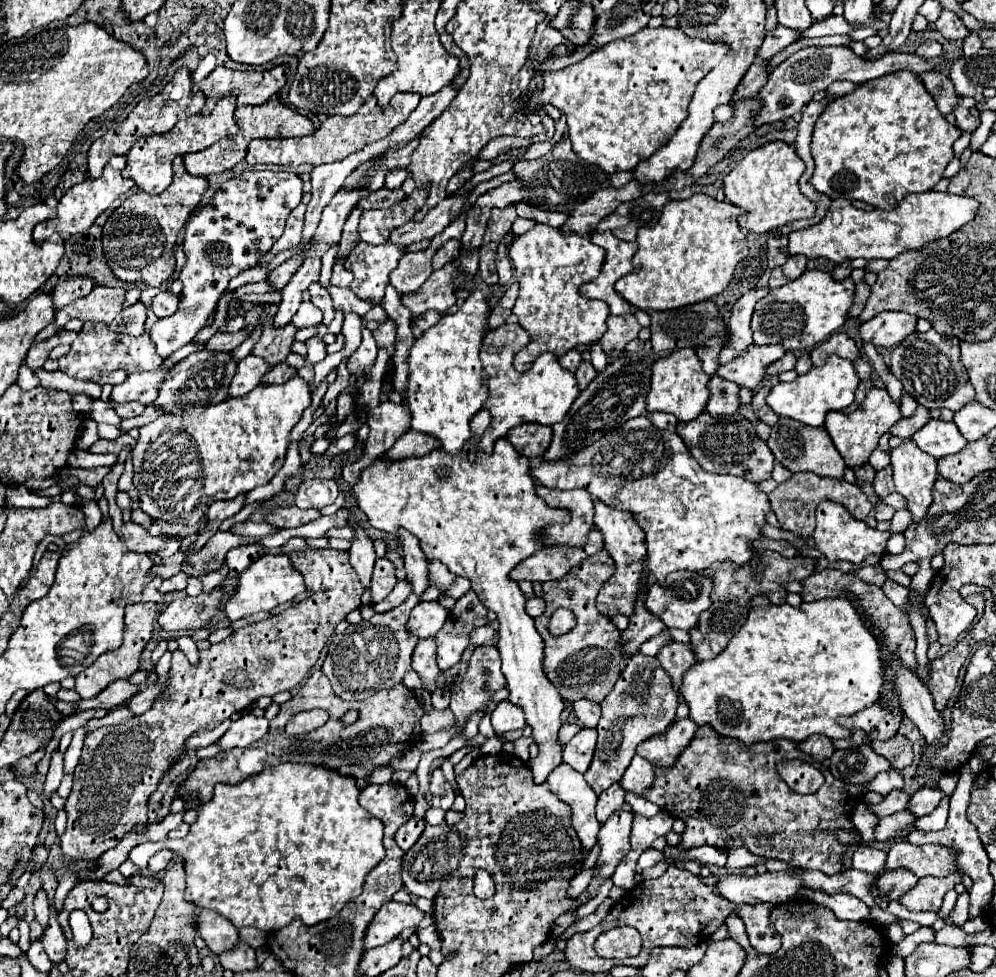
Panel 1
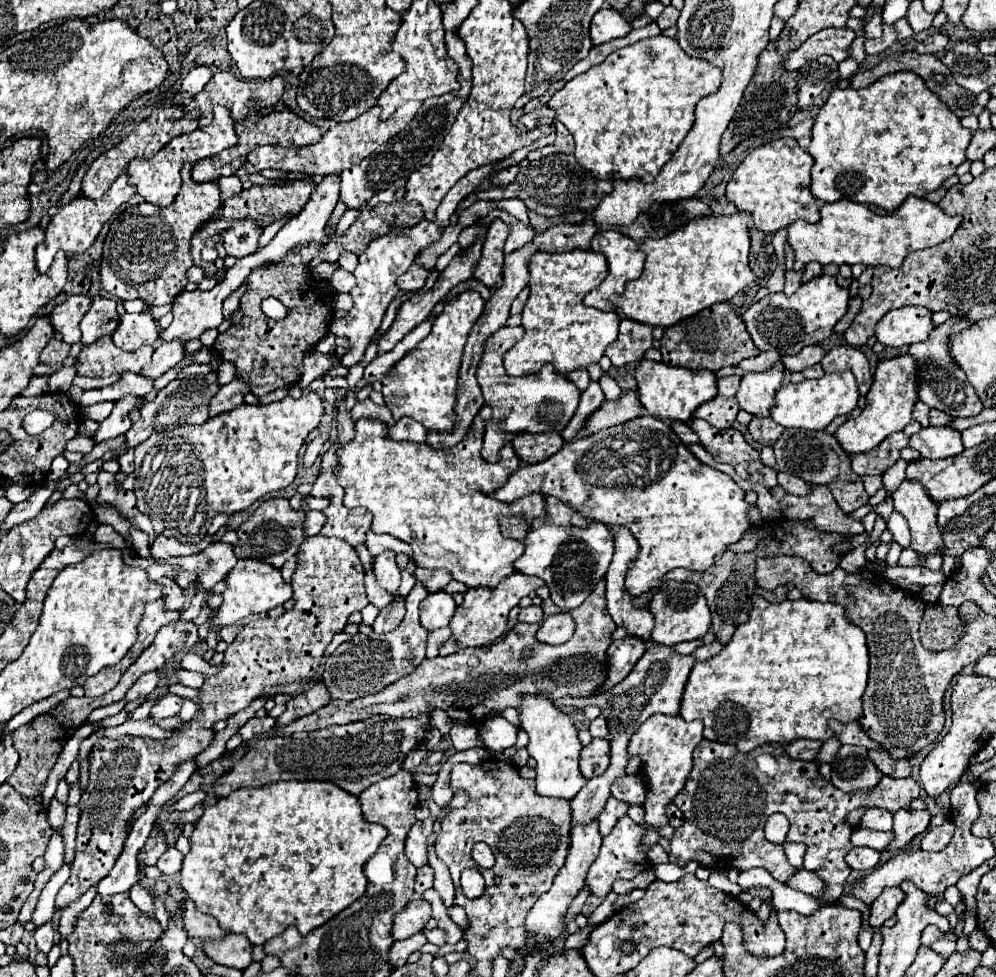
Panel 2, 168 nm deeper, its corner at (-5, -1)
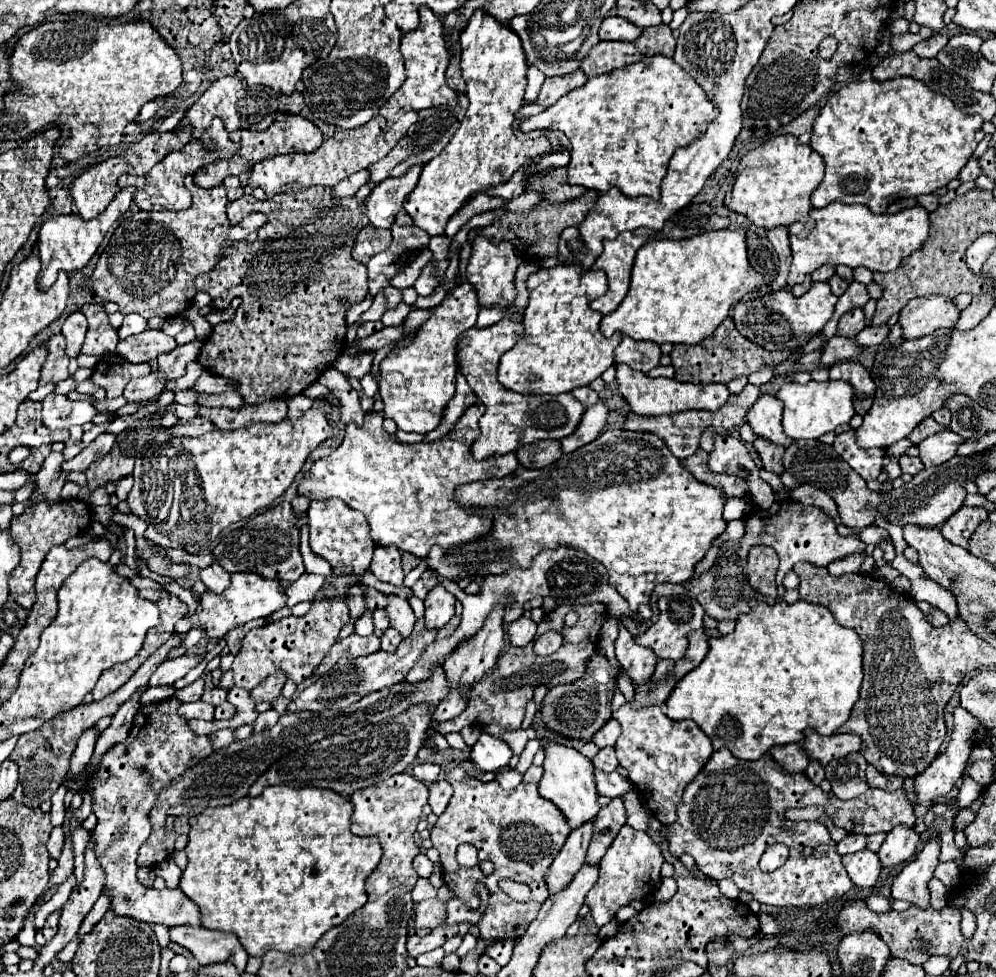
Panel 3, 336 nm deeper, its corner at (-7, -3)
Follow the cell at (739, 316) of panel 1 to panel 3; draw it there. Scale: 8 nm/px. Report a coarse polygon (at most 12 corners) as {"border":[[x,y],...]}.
{"border":[[786,227],[766,231],[780,259],[776,289],[786,287],[790,269],[790,243]]}

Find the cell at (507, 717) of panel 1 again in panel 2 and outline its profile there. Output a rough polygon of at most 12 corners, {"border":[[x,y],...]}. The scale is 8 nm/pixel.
{"border":[[498,715],[484,719],[478,733],[498,753],[516,743],[518,727]]}

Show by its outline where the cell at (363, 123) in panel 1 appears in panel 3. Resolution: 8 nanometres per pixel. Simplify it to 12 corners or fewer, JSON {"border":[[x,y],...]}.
{"border":[[418,113],[390,129],[336,131],[314,153],[268,157],[248,185],[268,197],[334,187],[398,145]]}

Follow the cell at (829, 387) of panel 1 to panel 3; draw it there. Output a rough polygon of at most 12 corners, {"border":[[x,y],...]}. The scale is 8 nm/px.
{"border":[[844,381],[786,383],[784,433],[818,439],[854,415]]}

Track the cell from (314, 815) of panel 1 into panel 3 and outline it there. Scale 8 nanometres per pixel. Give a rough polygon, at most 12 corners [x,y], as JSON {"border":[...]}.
{"border":[[316,787],[188,821],[180,889],[250,957],[306,955],[382,859]]}

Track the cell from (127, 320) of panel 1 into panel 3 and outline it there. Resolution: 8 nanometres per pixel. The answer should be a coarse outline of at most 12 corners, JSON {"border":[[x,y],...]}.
{"border":[[146,329],[118,343],[130,363],[150,363],[170,353],[176,341],[164,331]]}

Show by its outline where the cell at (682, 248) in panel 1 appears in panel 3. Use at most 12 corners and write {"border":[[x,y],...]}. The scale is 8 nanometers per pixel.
{"border":[[746,231],[648,241],[600,331],[696,345],[762,275]]}

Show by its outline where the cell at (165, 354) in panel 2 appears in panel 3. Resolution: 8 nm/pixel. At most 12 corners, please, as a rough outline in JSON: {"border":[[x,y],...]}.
{"border":[[156,371],[130,381],[124,389],[128,403],[144,403],[162,393]]}

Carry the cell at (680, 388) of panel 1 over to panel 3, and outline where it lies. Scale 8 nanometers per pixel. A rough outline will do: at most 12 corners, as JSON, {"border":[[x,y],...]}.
{"border":[[616,365],[618,395],[638,415],[716,411],[724,385],[650,379]]}

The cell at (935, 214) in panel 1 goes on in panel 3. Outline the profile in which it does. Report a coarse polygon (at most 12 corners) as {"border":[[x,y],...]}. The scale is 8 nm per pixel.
{"border":[[834,201],[788,227],[788,287],[818,267],[894,271],[928,239],[928,211]]}

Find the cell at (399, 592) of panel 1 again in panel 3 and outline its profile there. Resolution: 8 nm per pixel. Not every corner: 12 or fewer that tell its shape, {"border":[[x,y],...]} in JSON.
{"border":[[392,627],[382,635],[382,651],[394,653],[402,637]]}

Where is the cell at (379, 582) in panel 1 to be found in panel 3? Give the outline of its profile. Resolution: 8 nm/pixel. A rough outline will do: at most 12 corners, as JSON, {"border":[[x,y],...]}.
{"border":[[376,547],[370,571],[384,583],[402,585],[402,551]]}

